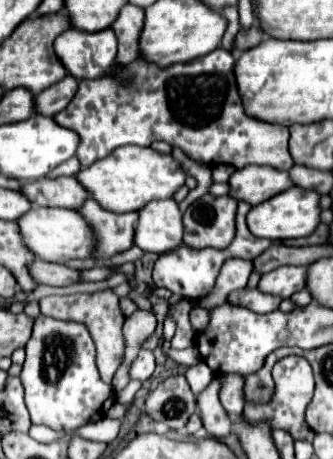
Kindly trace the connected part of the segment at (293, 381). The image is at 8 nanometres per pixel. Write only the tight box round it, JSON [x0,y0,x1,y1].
[244,356,315,440]

